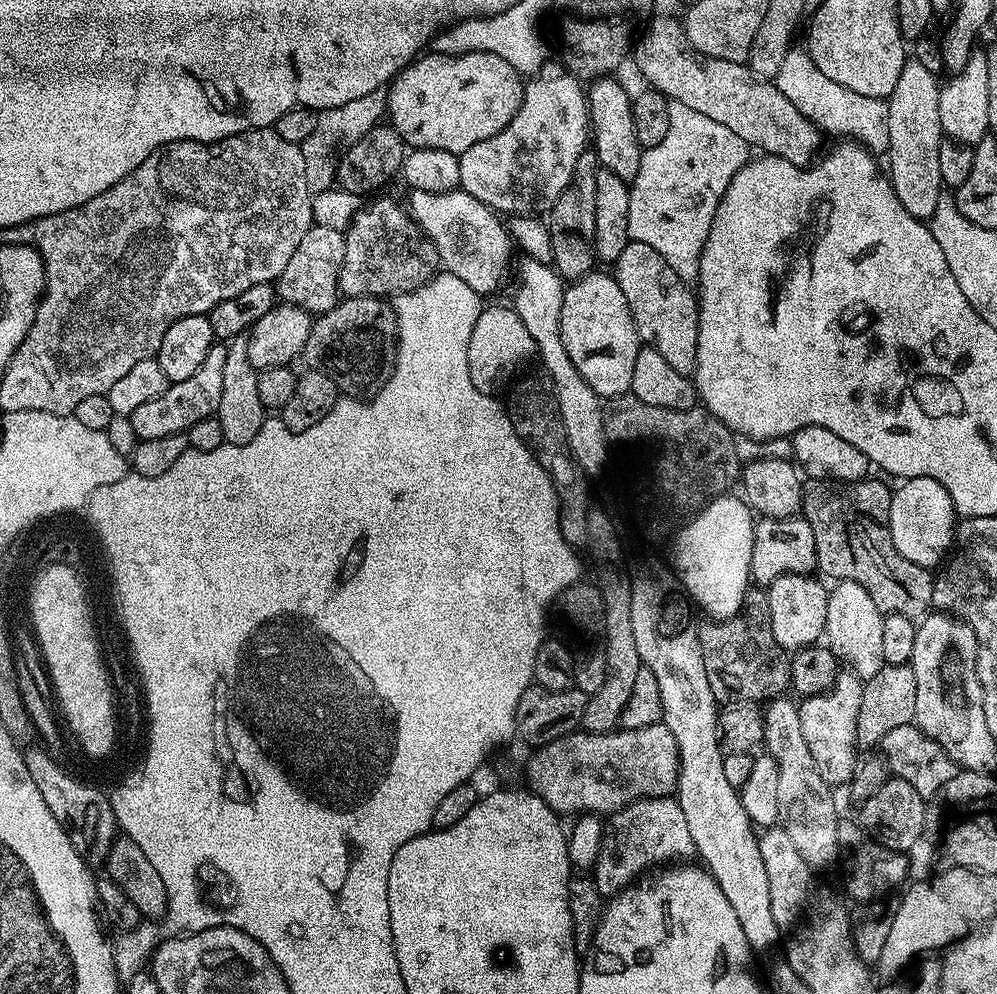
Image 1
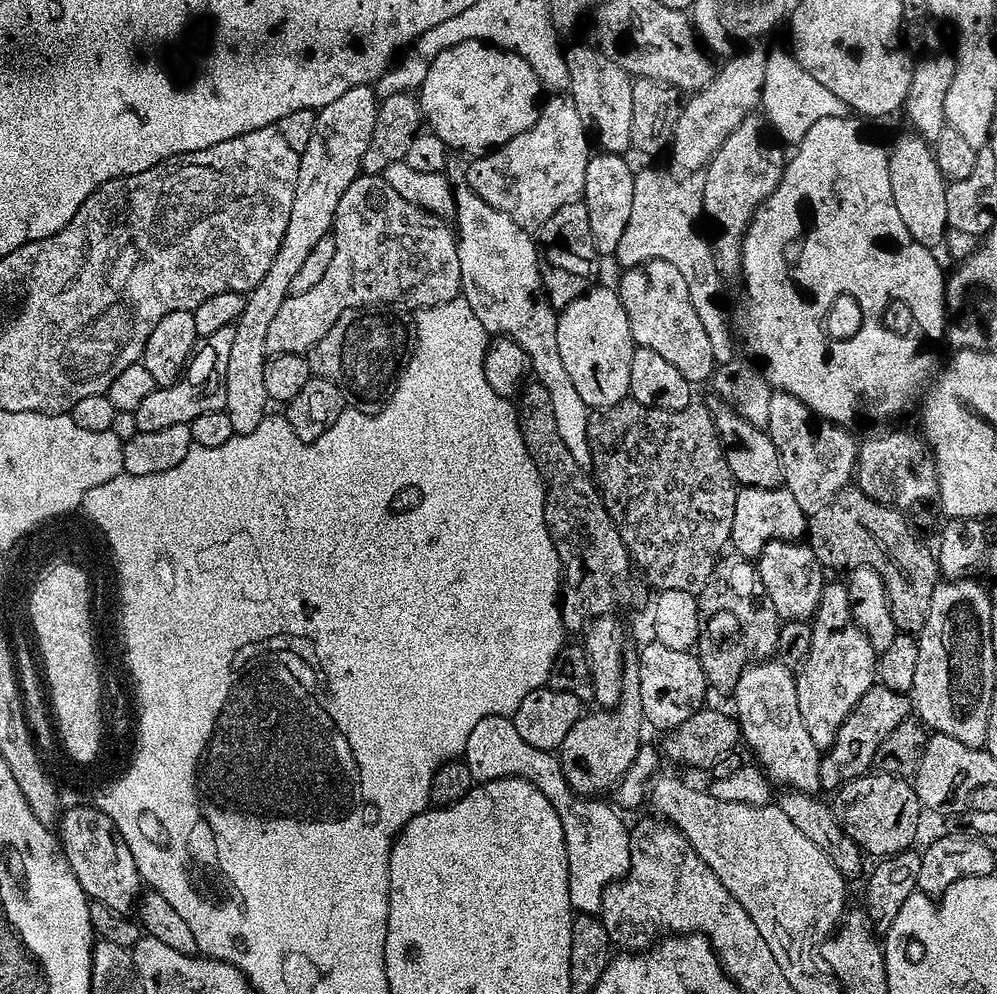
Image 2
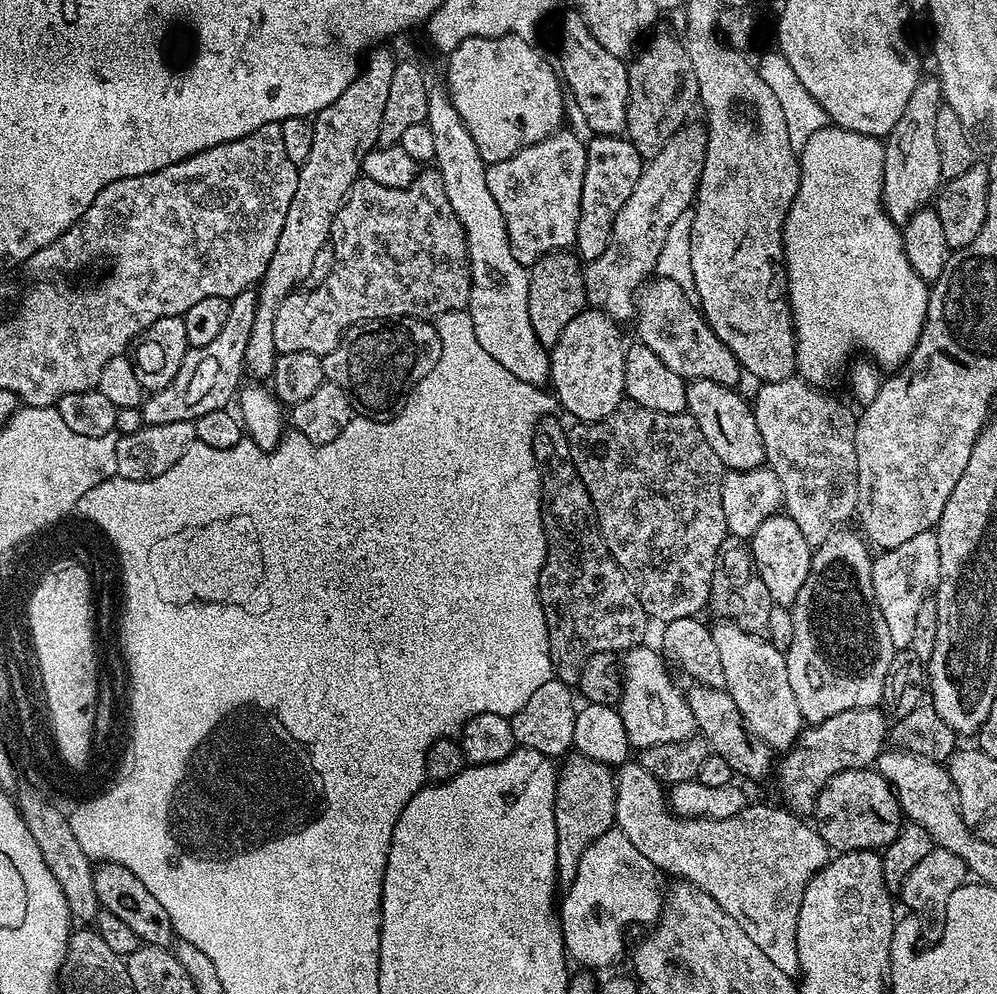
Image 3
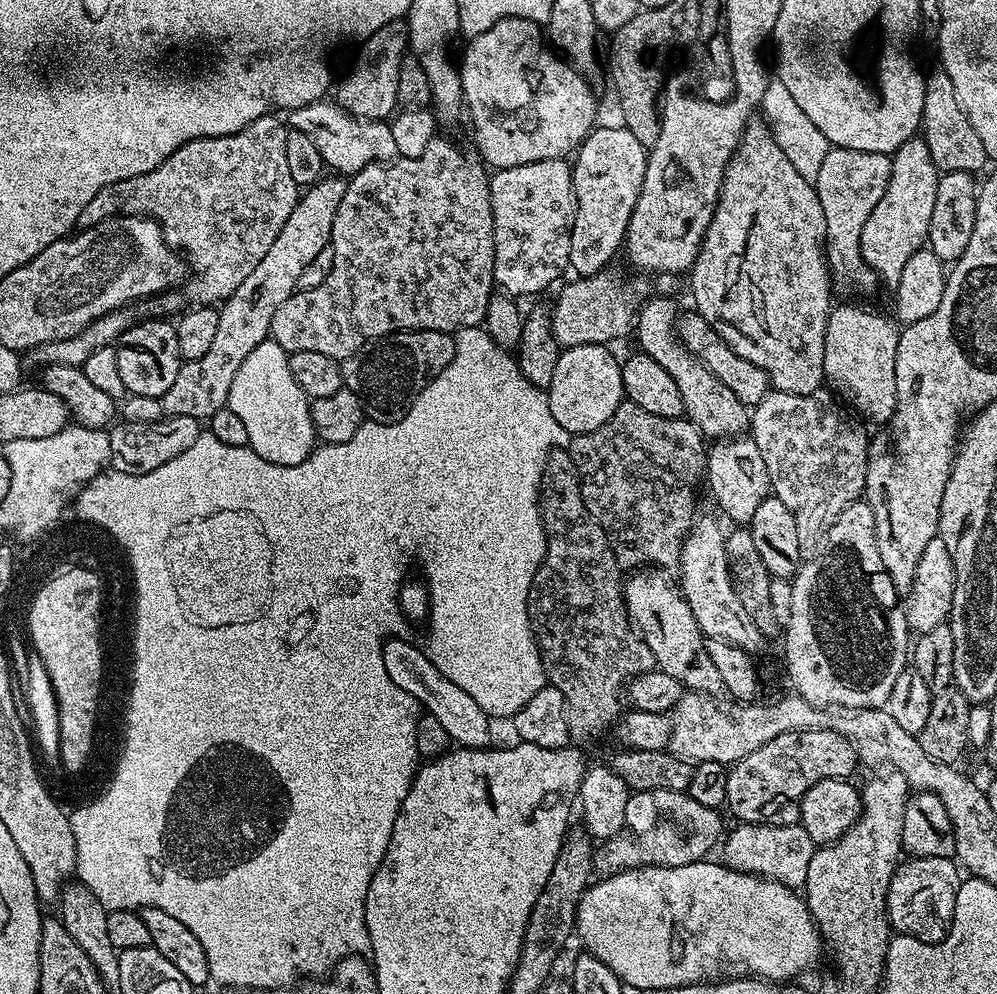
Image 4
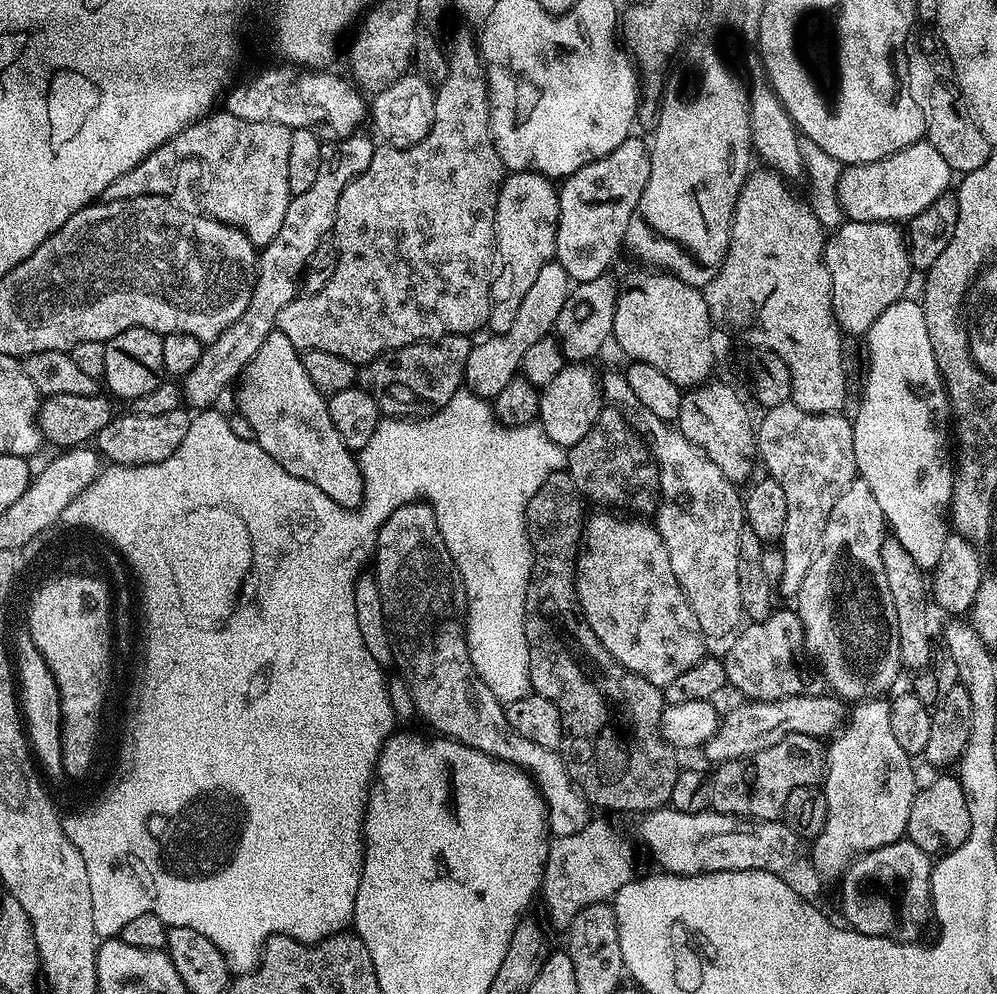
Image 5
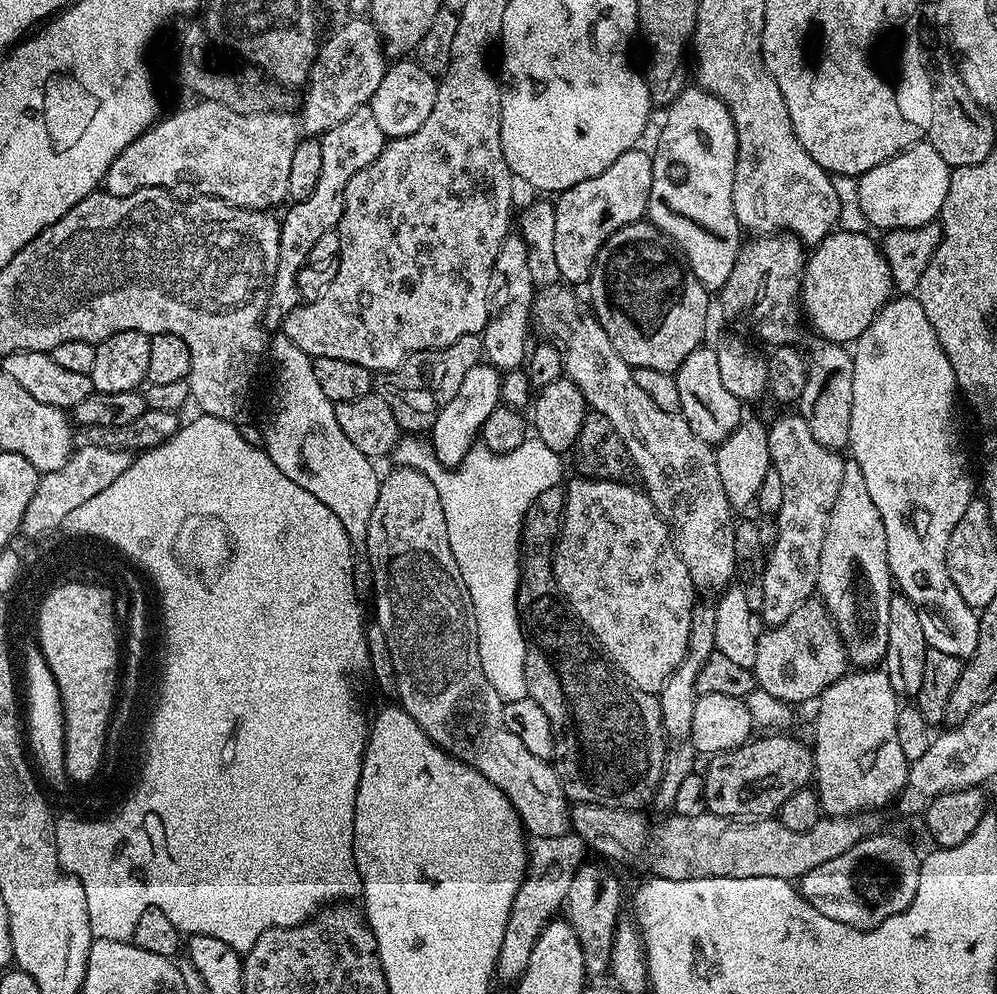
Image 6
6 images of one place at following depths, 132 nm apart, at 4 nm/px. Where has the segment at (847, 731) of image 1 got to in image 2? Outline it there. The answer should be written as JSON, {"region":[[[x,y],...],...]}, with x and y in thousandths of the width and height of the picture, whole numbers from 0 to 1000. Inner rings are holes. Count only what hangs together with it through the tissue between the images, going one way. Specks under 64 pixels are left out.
{"region":[[[827,587],[812,629],[814,641],[811,658],[798,680],[800,714],[816,751],[828,755],[837,746],[845,726],[849,726],[857,714],[861,702],[875,692],[881,676],[881,657],[871,639],[861,630],[850,587]]]}

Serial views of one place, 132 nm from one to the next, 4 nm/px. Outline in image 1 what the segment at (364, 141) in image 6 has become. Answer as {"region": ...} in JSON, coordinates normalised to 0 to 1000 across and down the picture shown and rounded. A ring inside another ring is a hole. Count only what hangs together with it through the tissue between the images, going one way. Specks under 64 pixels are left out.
{"region":[[[225,344],[214,345],[211,356],[207,356],[203,368],[178,386],[170,385],[169,390],[158,400],[150,400],[143,408],[138,408],[134,416],[127,421],[130,429],[134,429],[137,444],[150,441],[166,441],[171,437],[188,436],[195,425],[203,425],[203,421],[216,419],[219,412],[219,403],[223,400],[223,379],[227,368],[229,346]]]}

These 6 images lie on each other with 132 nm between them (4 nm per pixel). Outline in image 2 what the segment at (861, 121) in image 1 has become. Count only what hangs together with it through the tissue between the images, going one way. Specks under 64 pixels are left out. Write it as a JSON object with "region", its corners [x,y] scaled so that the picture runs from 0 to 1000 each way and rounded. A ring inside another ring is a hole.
{"region":[[[793,51],[770,52],[768,58],[768,82],[764,82],[764,113],[770,116],[774,129],[783,137],[787,146],[801,146],[802,140],[824,119],[841,119],[852,116],[853,110],[847,106],[845,99],[840,99],[834,91],[828,91],[820,78],[813,76],[794,55]]]}

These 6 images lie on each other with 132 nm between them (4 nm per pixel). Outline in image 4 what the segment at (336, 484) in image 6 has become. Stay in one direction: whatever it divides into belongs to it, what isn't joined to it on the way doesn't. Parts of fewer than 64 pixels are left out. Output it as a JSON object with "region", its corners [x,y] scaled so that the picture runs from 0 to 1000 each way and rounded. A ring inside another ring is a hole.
{"region":[[[270,340],[260,345],[239,370],[231,386],[228,407],[246,427],[249,448],[261,461],[273,468],[299,468],[310,459],[316,450],[317,442],[314,425],[311,421],[312,405],[302,389],[295,383],[290,370],[290,355]]]}

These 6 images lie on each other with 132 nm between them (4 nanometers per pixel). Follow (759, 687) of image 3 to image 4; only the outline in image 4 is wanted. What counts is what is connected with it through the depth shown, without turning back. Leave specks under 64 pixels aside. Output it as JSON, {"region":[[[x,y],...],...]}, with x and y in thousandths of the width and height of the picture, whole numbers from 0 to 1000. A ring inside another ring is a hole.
{"region":[[[703,518],[694,529],[694,533],[686,543],[686,549],[683,553],[680,575],[686,578],[686,592],[684,599],[689,604],[696,622],[700,626],[702,635],[707,641],[719,640],[721,644],[726,644],[729,648],[735,648],[738,652],[744,652],[747,656],[757,657],[757,652],[764,647],[764,641],[760,630],[752,626],[752,622],[744,614],[744,606],[740,606],[740,598],[736,598],[734,589],[734,579],[730,576],[730,562],[726,552],[727,532],[722,532],[722,527],[714,519]]]}

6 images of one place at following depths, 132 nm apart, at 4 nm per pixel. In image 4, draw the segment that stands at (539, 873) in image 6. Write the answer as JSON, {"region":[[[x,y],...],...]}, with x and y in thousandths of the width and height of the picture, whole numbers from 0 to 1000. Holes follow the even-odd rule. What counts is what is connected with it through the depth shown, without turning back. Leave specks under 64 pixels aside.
{"region":[[[663,793],[647,797],[635,796],[628,807],[626,833],[629,836],[611,844],[603,852],[607,852],[603,857],[601,854],[601,868],[603,865],[610,875],[647,871],[675,873],[695,869],[696,866],[709,862],[714,848],[716,853],[723,844],[727,833],[726,825],[721,819],[717,813],[706,811],[704,807],[696,807],[696,803],[692,803],[689,796]]]}

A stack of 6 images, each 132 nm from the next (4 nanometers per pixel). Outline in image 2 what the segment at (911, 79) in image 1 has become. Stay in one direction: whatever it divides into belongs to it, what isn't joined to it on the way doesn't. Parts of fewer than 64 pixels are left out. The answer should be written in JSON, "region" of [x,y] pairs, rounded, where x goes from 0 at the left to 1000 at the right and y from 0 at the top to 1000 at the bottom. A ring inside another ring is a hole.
{"region":[[[917,133],[905,136],[891,154],[893,189],[896,192],[901,215],[919,243],[938,251],[942,244],[944,246],[948,242],[952,232],[949,204],[951,185],[941,171],[939,157],[932,144]]]}

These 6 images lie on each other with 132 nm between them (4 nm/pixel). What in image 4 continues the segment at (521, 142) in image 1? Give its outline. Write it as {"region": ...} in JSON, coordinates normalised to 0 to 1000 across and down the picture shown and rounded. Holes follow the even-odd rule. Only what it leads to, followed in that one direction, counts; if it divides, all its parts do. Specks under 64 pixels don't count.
{"region":[[[569,160],[528,163],[524,167],[512,167],[492,174],[491,207],[493,208],[493,238],[495,239],[495,268],[493,281],[515,300],[534,298],[554,286],[565,274],[571,273],[572,235],[578,214],[578,196],[574,165]]]}

